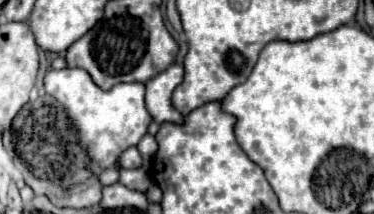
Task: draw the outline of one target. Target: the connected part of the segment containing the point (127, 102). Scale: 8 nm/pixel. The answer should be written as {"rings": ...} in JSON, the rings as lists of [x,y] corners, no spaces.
{"rings":[[[61,69],[61,71],[47,71],[45,75],[45,91],[47,95],[55,97],[63,107],[65,107],[65,113],[67,113],[67,121],[71,123],[71,129],[75,131],[77,139],[79,139],[79,145],[85,147],[87,155],[93,159],[93,161],[103,161],[103,155],[105,155],[105,161],[117,161],[117,157],[129,149],[131,145],[137,145],[139,139],[147,133],[147,127],[149,123],[153,121],[147,107],[145,107],[145,85],[143,83],[119,83],[115,87],[111,87],[109,91],[103,91],[101,87],[97,87],[91,79],[91,75],[83,69]]]}

